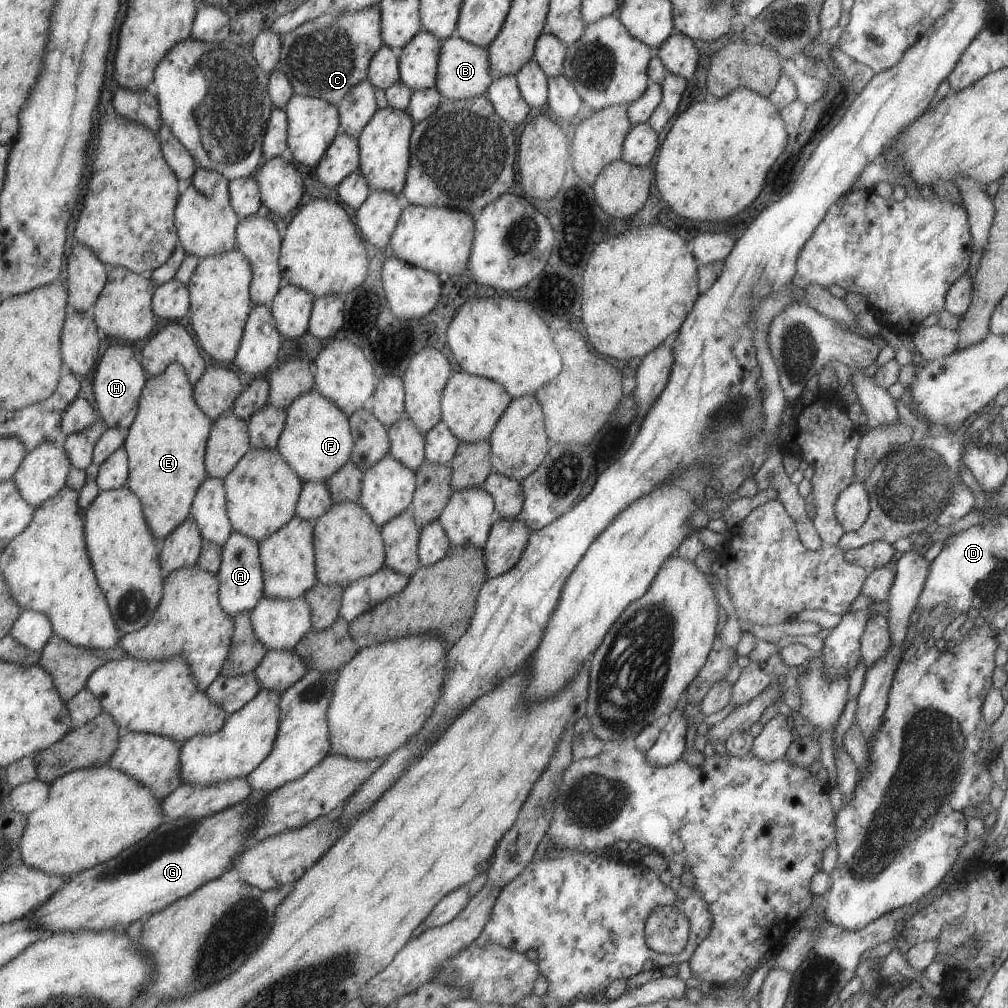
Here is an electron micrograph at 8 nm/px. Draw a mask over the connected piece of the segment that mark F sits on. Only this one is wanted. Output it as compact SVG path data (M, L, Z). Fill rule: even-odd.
M310 390L310 392L302 394L302 396L298 396L298 400L294 400L286 412L287 420L280 436L277 450L303 483L326 482L346 462L351 461L354 440L352 439L349 416L342 412L336 404L331 403L330 400L320 395L318 390Z

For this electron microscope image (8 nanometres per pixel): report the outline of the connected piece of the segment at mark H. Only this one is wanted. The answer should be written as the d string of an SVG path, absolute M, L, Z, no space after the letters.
M128 344L110 346L98 362L94 374L94 395L99 416L109 428L129 429L138 413L141 392L146 384L146 370L140 365L137 353Z

